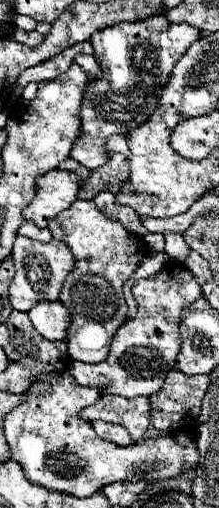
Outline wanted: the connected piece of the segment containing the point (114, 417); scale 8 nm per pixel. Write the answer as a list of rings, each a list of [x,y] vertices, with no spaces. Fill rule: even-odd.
[[[100,395],[100,399],[78,413],[80,419],[102,419],[108,423],[118,423],[134,435],[134,441],[140,441],[150,425],[150,399],[148,397],[118,397],[118,395]]]

